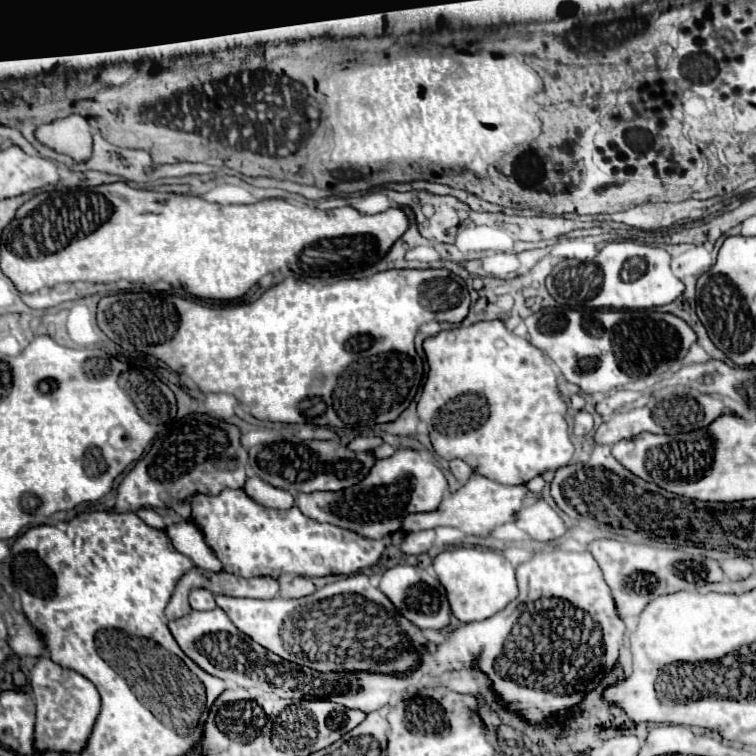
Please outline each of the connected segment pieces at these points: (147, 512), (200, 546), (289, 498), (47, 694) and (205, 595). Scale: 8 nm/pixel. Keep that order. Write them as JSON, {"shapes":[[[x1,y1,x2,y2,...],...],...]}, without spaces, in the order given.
{"shapes":[[[139,509,137,515,139,515,147,525,151,525,151,527,155,527,155,529,165,529,163,519,161,519,153,509]],[[179,521,173,523,165,529,165,533,169,535,173,547,187,555,197,567,201,569,209,569,209,571,221,571,219,559,211,553,211,549,207,547,201,529,193,523,193,521]],[[259,477,247,479,245,483,245,493,255,501,261,503,263,507,275,507,275,509,289,509,293,505,293,495,289,495,283,489,275,489,263,481,259,481]],[[43,655,31,669,31,689,37,703,35,747,39,751,81,751,87,745,87,737,91,735,93,723,101,709,101,697,95,685,83,675,63,669]],[[201,588,200,593,193,593,193,591,191,591,189,603,191,603,191,607,193,607,195,611,209,611,209,609,215,609,215,607,217,607,215,597,206,589]]]}

